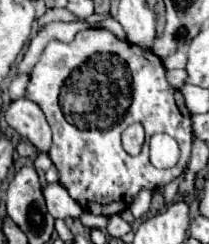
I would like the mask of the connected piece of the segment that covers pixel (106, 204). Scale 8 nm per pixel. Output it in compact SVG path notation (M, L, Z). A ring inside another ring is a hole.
M85 29L71 43L51 41L31 71L25 97L45 113L53 129L51 161L59 171L59 183L83 211L117 215L141 189L151 191L171 183L189 163L193 129L181 91L167 83L165 67L153 51L121 41L107 29ZM133 121L141 121L145 127L145 145L135 157L121 145L121 133ZM153 133L167 133L179 143L181 159L175 167L151 167L149 137Z

